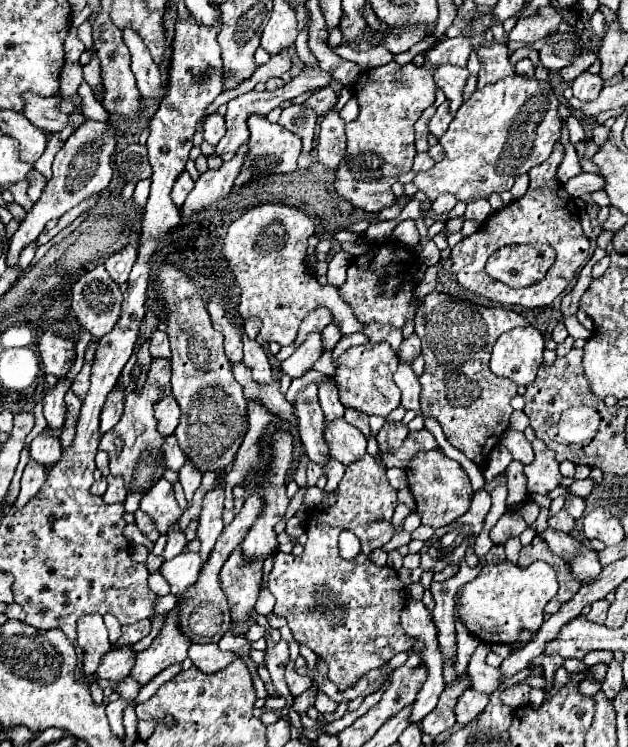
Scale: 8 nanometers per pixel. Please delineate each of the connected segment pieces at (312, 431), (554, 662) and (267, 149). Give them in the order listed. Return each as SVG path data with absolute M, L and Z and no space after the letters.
M316 384L306 386L298 394L294 406L296 406L298 430L300 430L304 450L312 462L324 468L330 460L330 452L328 452L328 442L324 438L326 426L324 426L322 408L318 404L318 386Z
M542 654L534 664L542 664L544 666L544 677L547 681L554 679L554 674L556 674L556 670L564 664L564 658L560 658L560 656L546 656L546 654Z
M258 114L248 116L248 132L250 132L248 152L244 156L244 164L240 168L240 174L234 182L236 192L244 184L248 184L250 180L254 180L258 176L264 176L264 174L290 174L290 172L296 170L296 160L298 160L298 154L302 150L302 144L300 144L298 136L284 130L280 124L268 122L266 116L258 116Z

